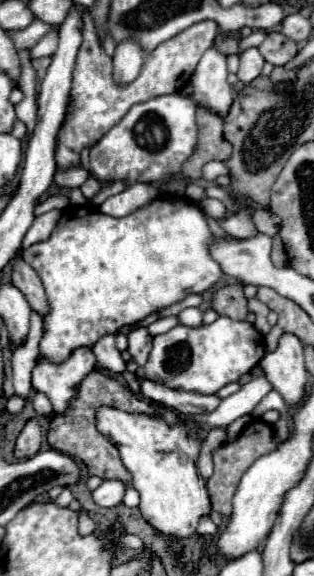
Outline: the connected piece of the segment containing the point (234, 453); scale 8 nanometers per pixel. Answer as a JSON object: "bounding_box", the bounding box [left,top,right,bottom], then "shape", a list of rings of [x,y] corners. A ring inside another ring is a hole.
{"bounding_box":[207,418,277,516],"shape":[[[253,418],[253,422],[249,422],[245,426],[245,430],[239,434],[239,438],[233,444],[223,444],[221,448],[217,448],[213,452],[213,462],[215,462],[215,472],[209,478],[207,490],[209,490],[209,498],[211,498],[211,508],[223,516],[231,514],[231,498],[237,490],[237,484],[241,480],[241,476],[245,474],[245,470],[263,454],[275,450],[277,442],[273,440],[273,428],[269,424],[265,424],[259,418]]]}

